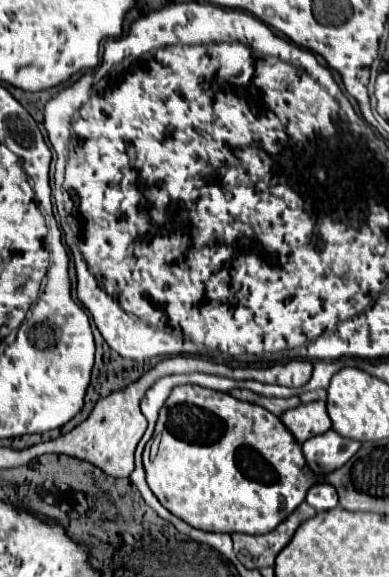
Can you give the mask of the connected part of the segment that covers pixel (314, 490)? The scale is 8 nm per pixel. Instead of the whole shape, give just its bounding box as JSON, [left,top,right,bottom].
[306,482,338,510]

